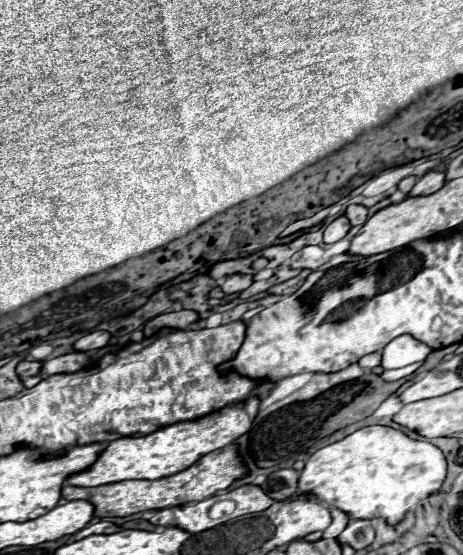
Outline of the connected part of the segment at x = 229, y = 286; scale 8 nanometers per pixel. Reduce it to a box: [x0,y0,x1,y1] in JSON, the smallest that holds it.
[219,273,253,295]

